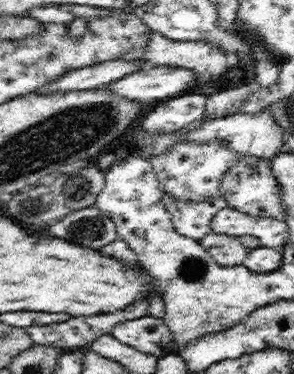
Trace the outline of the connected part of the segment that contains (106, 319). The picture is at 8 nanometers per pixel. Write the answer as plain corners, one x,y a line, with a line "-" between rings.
139,303
137,307
129,307
127,311
117,311
111,315
93,315
83,319
71,317
65,323
51,321
47,325
26,327
25,331
37,345
56,345
68,351
84,349
99,335
111,332
118,323
143,317
145,309
147,305

